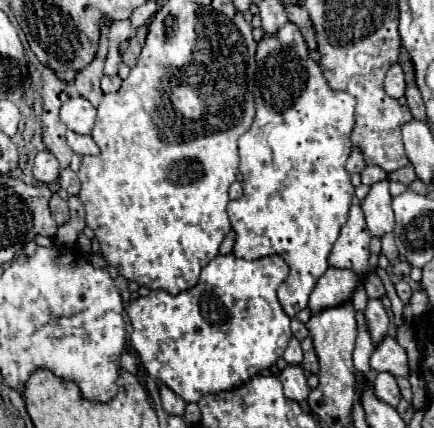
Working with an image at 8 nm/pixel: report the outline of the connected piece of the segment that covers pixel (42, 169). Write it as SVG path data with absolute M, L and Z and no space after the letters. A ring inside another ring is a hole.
M48 150L38 152L34 158L34 178L48 184L48 182L58 180L58 174L60 174L60 166L54 154L50 154Z

